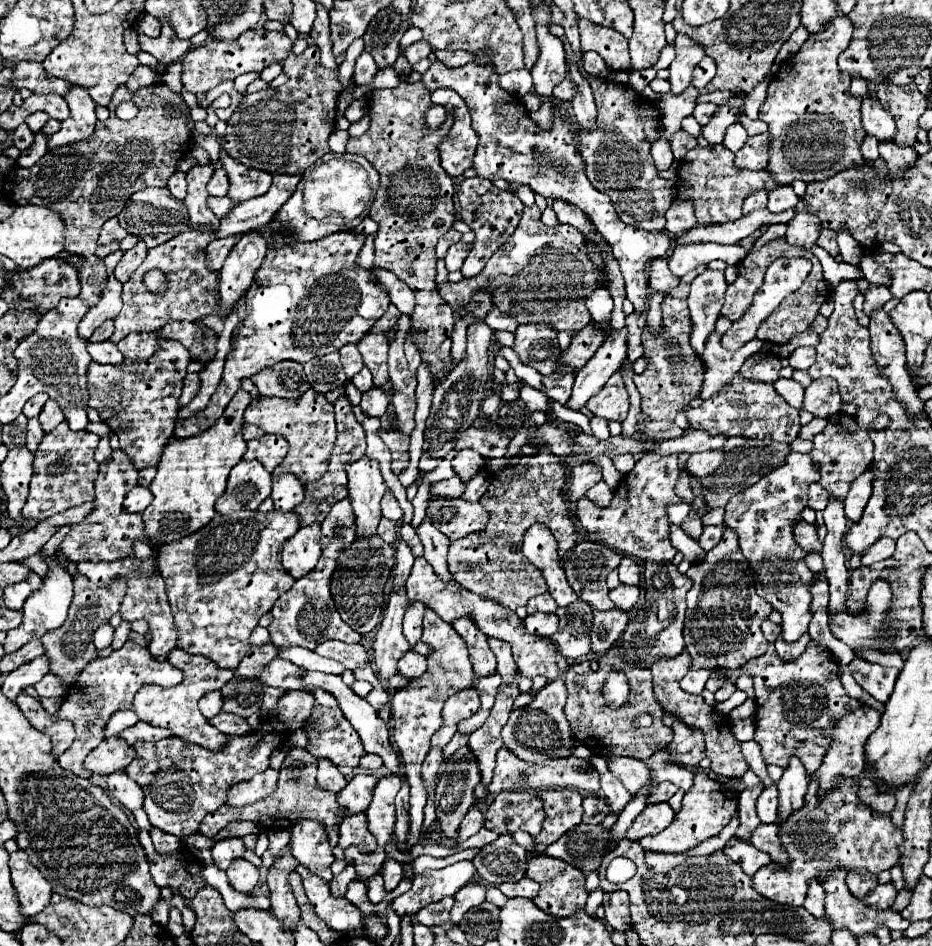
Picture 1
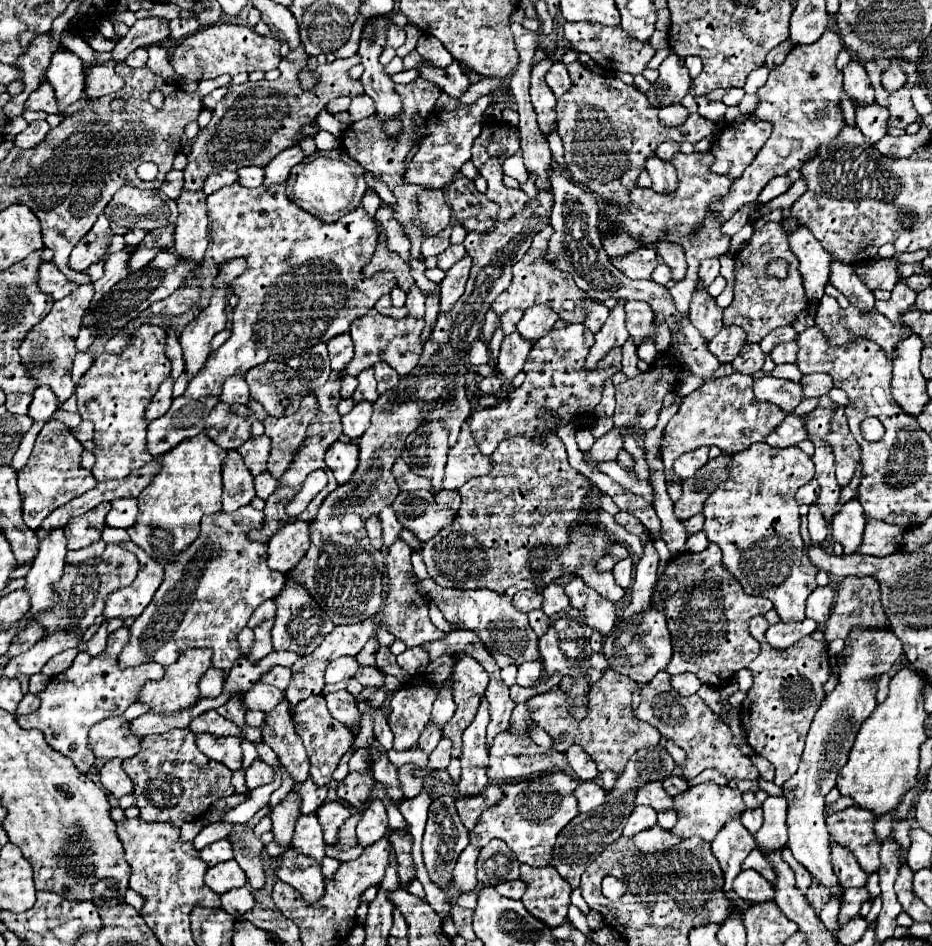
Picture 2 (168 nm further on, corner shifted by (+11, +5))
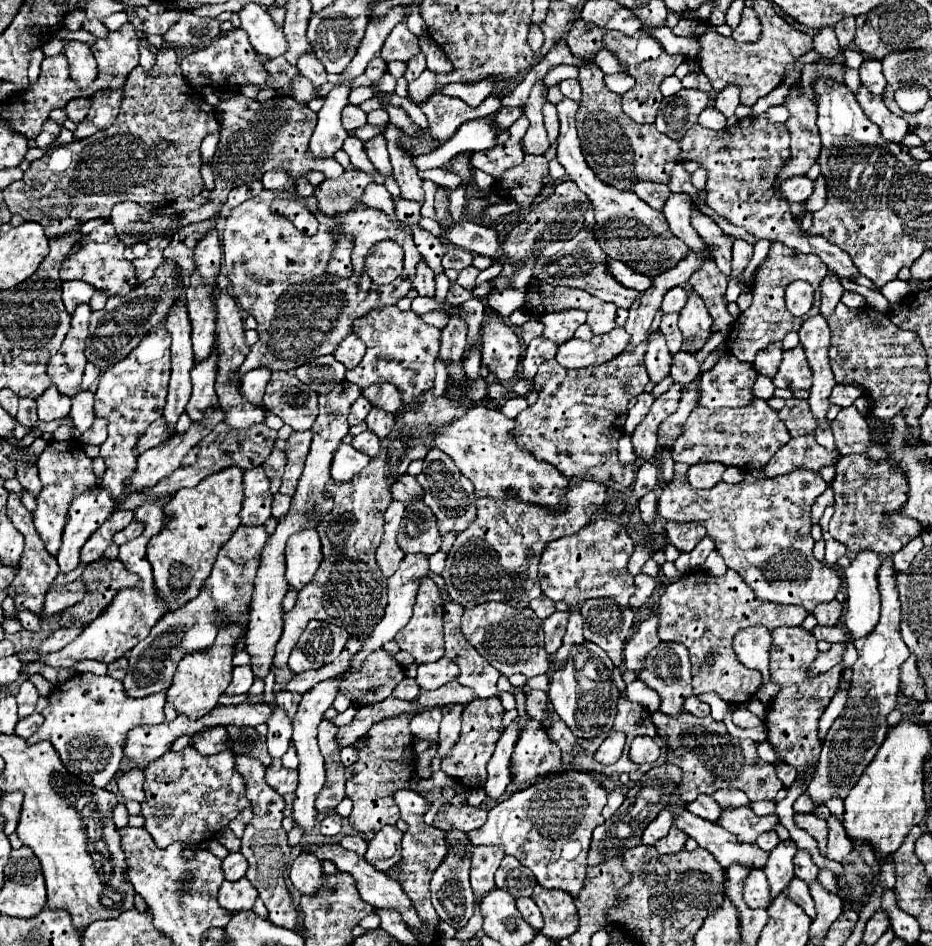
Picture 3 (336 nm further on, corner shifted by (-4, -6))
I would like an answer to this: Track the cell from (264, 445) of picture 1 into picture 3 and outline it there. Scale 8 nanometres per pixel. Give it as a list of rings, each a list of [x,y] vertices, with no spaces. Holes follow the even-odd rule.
[[[273,449],[269,453],[269,457],[265,459],[265,463],[261,465],[271,481],[271,493],[279,493],[279,487],[281,487],[281,477],[283,477],[283,469],[285,469],[285,463],[287,463],[287,457],[281,449]]]

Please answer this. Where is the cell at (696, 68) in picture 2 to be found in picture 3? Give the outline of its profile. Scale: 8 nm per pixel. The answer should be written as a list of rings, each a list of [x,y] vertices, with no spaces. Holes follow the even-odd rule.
[[[697,71],[697,73],[687,73],[685,77],[683,77],[683,87],[687,87],[687,89],[701,89],[701,91],[711,91],[711,81],[707,79],[707,75],[705,73],[701,73],[701,71]]]

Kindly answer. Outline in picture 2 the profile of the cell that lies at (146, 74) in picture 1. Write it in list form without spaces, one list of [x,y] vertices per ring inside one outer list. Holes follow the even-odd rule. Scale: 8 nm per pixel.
[[[138,48],[134,50],[132,54],[128,54],[128,58],[124,60],[130,68],[144,68],[146,66],[146,60],[148,60],[148,52],[146,48]]]

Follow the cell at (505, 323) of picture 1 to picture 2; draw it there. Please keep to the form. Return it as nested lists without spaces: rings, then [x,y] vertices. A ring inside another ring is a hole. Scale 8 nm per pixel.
[[[512,308],[504,316],[500,316],[502,318],[502,330],[504,330],[504,334],[512,334],[516,330],[516,324],[520,322],[522,316],[524,316],[524,312],[520,308]]]

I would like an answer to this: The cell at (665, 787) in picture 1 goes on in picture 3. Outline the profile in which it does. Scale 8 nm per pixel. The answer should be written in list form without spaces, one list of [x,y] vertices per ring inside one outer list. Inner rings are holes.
[[[699,795],[695,801],[687,803],[687,809],[689,809],[693,815],[699,815],[699,817],[703,817],[703,819],[707,819],[707,821],[713,821],[713,823],[717,823],[719,813],[721,813],[719,803],[717,803],[711,795]]]

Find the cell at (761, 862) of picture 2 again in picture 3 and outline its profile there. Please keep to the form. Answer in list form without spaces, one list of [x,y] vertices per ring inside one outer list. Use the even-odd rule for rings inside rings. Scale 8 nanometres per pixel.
[[[793,877],[793,879],[789,881],[789,885],[783,889],[783,895],[785,895],[789,901],[797,903],[811,919],[815,917],[815,905],[813,905],[813,899],[811,899],[811,895],[809,895],[809,887],[807,887],[799,877]]]

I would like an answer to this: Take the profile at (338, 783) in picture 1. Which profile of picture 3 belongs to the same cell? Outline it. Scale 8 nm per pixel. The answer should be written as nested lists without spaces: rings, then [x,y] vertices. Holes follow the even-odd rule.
[[[331,813],[331,815],[327,815],[323,821],[321,821],[321,825],[319,825],[319,831],[323,833],[323,835],[337,835],[339,831],[341,831],[341,817],[337,815],[337,813]]]

